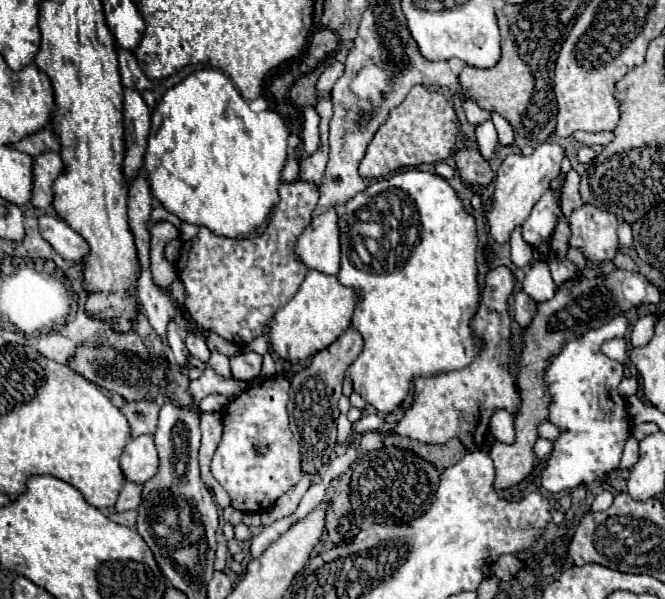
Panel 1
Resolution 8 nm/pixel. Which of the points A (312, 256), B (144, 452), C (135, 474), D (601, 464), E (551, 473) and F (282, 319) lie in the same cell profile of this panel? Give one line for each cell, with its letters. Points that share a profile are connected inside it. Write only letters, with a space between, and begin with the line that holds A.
A
B C
D E
F

